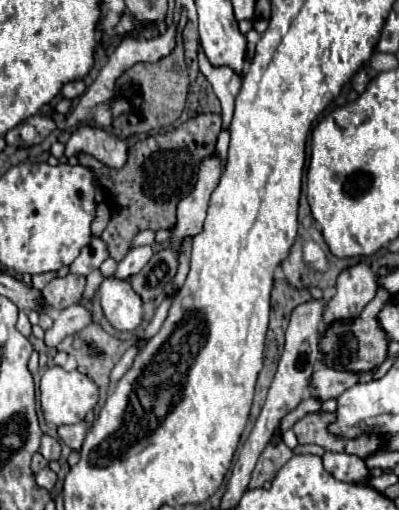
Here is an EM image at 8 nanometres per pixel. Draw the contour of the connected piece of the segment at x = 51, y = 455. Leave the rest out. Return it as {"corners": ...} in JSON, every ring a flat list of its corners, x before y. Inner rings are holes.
{"corners":[[48,434,42,436,42,444,40,444,40,454,46,458,46,460,58,460,60,458,60,442]]}

